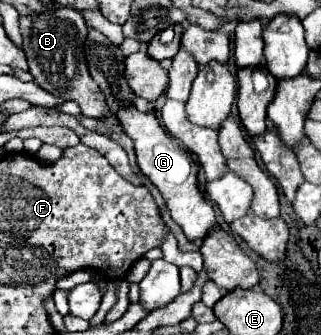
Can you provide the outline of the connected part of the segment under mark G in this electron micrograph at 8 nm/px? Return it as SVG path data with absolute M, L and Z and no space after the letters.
M127 106L119 110L119 120L125 134L135 144L139 170L157 186L157 190L167 202L171 218L181 226L181 230L191 242L205 238L205 234L215 226L215 210L197 188L197 164L193 162L189 152L171 140L171 136L159 126L159 120L153 112L143 114L137 108Z

